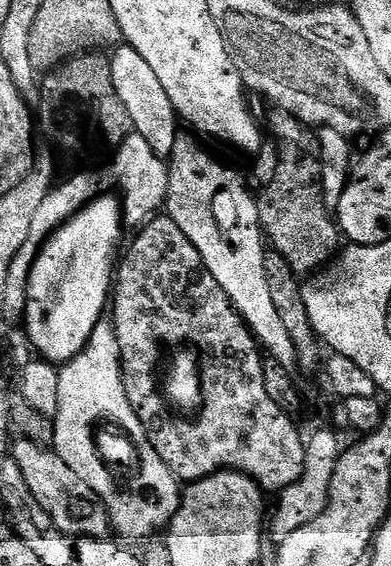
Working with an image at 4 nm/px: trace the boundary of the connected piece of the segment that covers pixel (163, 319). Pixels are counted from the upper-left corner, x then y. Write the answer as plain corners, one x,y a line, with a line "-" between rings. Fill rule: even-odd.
153,216
149,218
148,221
144,223
136,231
137,239
134,240
133,243
129,246
129,251
124,251
123,257
120,259
119,265
115,270
115,285
111,290
111,314
113,310
113,315
111,315
111,321
113,323
113,331
115,332
115,336
119,342
119,358
121,359
121,379
123,380
123,388
127,392
127,400
131,404
131,408
135,412
135,416
139,416
139,420
141,421
141,427
145,429
147,432
147,436
151,440
151,444
155,448
155,452
159,452
159,460
163,460
163,464
167,464
167,468
171,468
171,472
178,478
182,483
188,484
190,482
198,482
200,478
206,478
207,476
211,476
212,474
217,474
220,470
235,470
242,474
246,474
247,477
253,479
254,482
257,483
258,487
262,491
268,492
268,490
274,490
274,492
280,492
282,490
286,490
288,486
291,484
295,484
301,477
303,476
303,472
305,471
305,442
303,441
303,434
301,438
301,434
297,431
297,426
292,422
290,415
279,408
279,404
275,404
275,400
271,400
271,396
267,392
267,384
265,383
265,363
266,359
263,357
263,351
257,341
256,338
253,337
253,333
249,330
249,326
245,321
242,320
241,314
234,308
231,300
227,296
225,292
221,288
219,288
219,284
215,279
213,279
207,271
205,271
205,265
201,263
201,257
199,256
199,252
195,248
193,244
191,244
191,240
187,236
183,236
183,232
179,228
177,224
175,224
175,220
171,220
167,216
-
161,346
181,346
177,348
192,348
199,355
199,365
201,368
201,404
199,409
196,411
195,416
197,418
193,418
188,422
188,417
178,416
170,407
167,405
166,399
163,397
162,391
159,389
159,374
157,378
157,369
161,366

